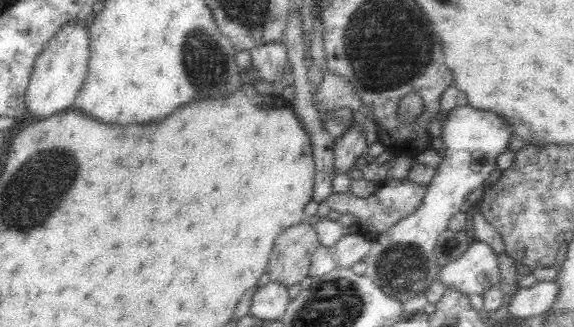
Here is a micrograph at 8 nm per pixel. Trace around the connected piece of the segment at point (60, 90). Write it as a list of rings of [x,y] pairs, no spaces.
[[[88,20],[68,21],[57,29],[45,49],[37,56],[25,95],[25,104],[31,115],[43,119],[72,109],[88,72],[90,43],[87,25]]]

